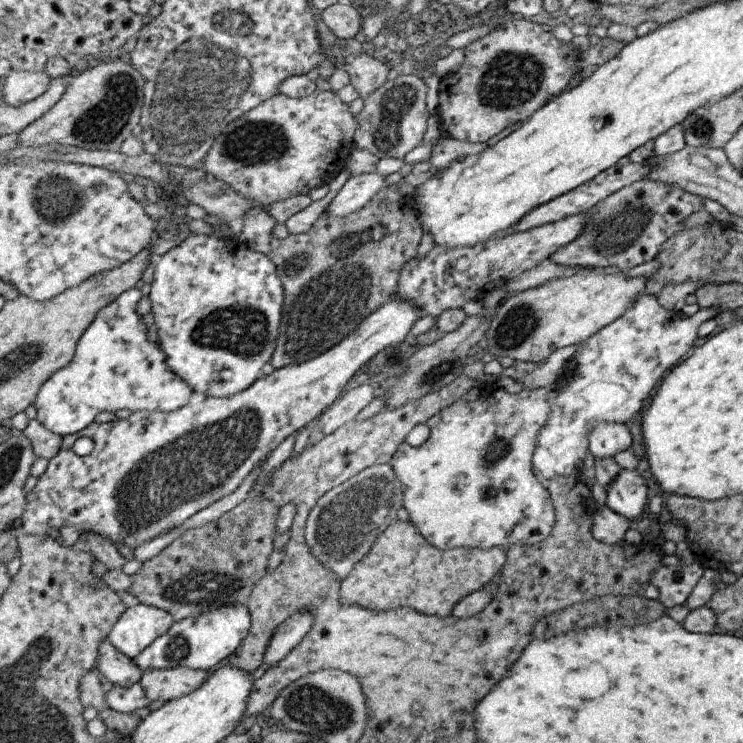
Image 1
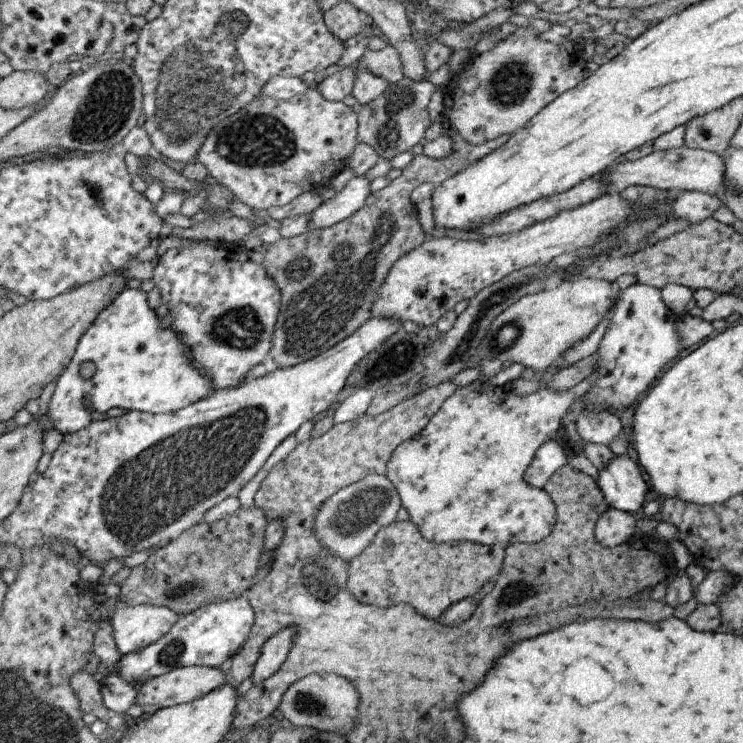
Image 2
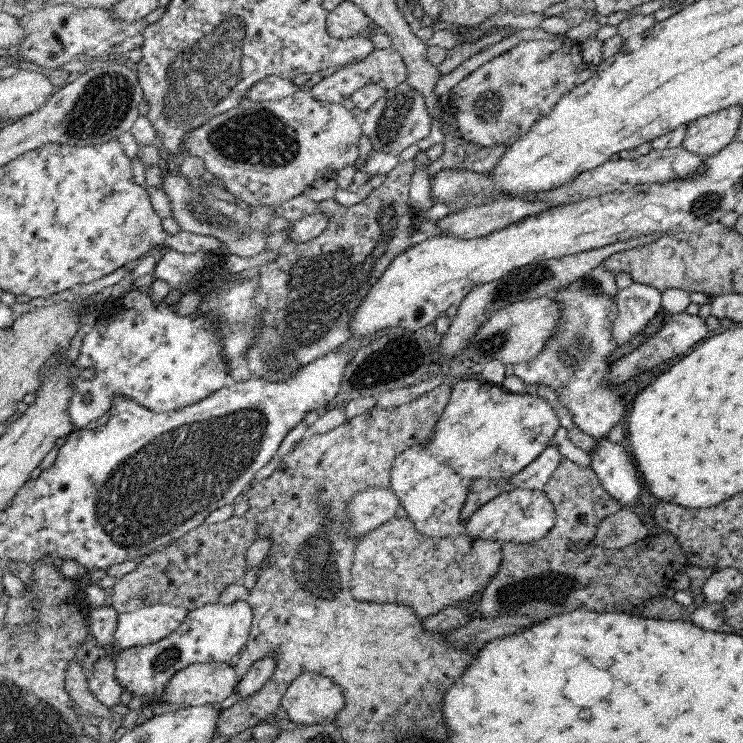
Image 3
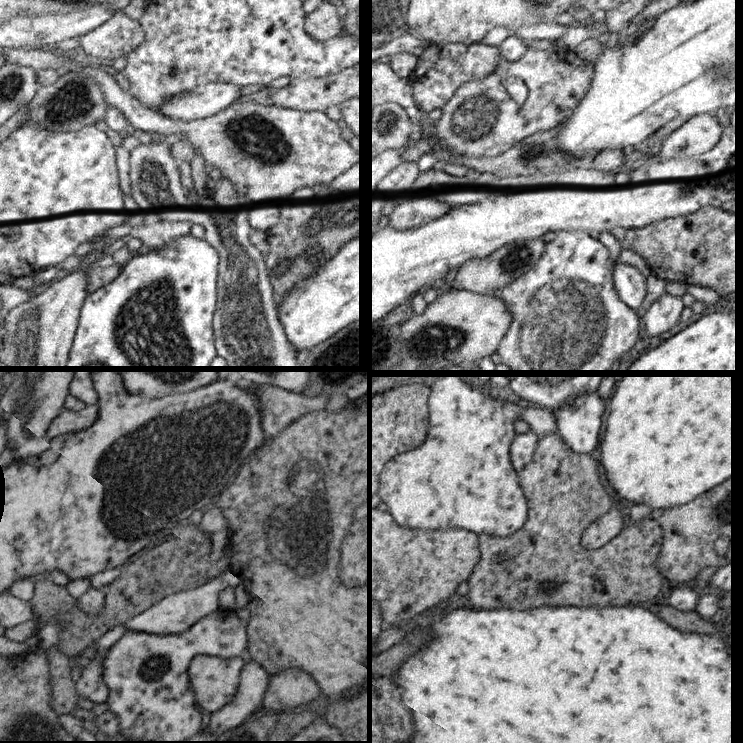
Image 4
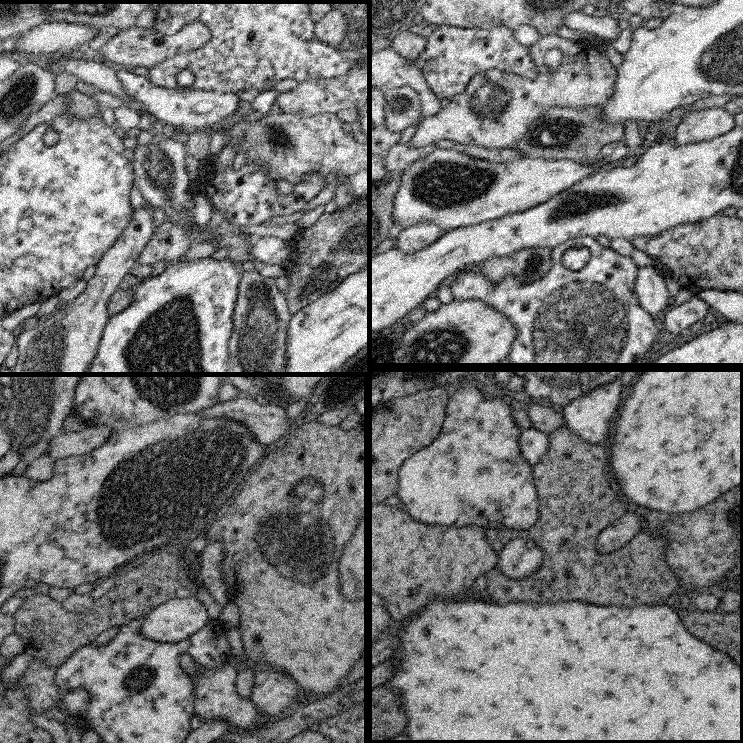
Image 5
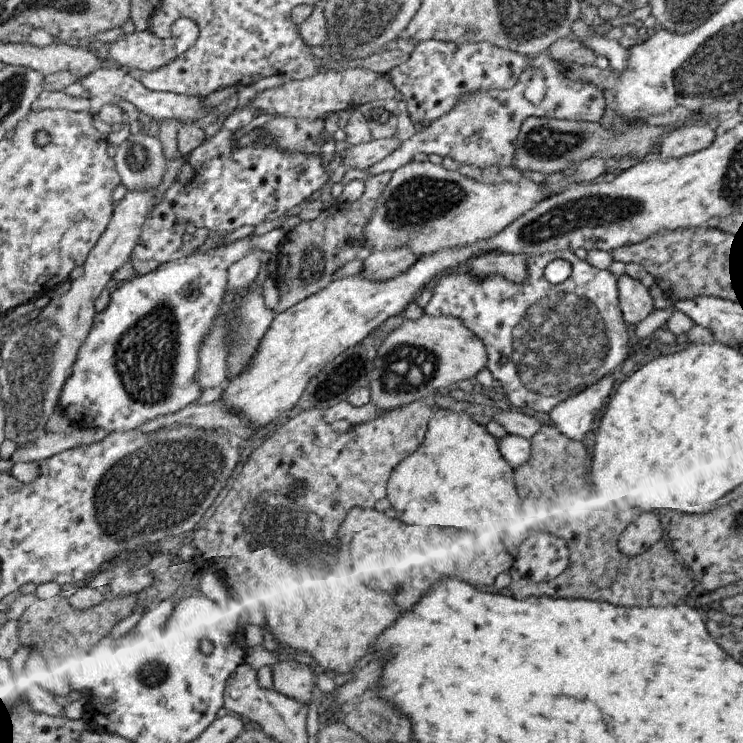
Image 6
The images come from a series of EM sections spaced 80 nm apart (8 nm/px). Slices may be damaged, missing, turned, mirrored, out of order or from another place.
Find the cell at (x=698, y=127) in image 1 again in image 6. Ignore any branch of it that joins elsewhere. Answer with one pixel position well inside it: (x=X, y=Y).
(x=686, y=140)

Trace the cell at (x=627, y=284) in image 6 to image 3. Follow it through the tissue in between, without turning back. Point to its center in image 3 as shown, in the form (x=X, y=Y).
(x=637, y=304)

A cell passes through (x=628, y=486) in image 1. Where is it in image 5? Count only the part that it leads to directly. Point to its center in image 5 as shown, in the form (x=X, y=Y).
(x=588, y=416)

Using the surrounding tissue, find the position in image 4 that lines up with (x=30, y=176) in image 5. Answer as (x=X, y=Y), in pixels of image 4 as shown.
(x=17, y=172)

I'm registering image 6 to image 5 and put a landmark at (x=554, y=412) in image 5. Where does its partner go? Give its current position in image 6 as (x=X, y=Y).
(x=541, y=419)

